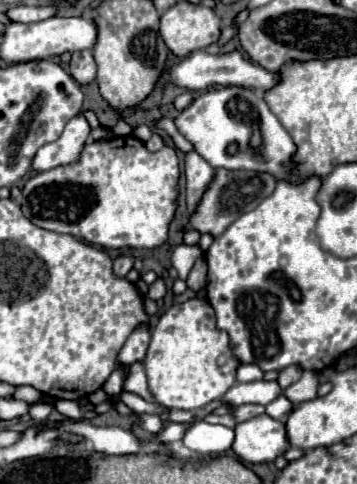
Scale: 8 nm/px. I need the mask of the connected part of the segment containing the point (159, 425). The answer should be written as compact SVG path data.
M140 414L140 422L142 422L142 428L150 434L158 434L164 428L164 422L156 414Z

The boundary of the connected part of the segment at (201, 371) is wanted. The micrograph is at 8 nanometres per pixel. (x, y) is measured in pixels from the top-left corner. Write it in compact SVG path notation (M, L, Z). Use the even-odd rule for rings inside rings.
M200 298L172 304L160 316L150 336L144 368L148 376L148 388L162 406L198 410L214 400L220 400L236 382L236 370L240 362L230 348L228 334L214 328L214 324L210 324L212 320L214 312L210 304Z

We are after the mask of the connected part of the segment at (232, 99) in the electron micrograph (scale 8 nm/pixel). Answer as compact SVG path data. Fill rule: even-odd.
M228 86L208 90L198 96L176 120L176 128L194 144L194 150L212 166L226 170L252 170L270 172L276 178L298 182L302 176L290 176L290 156L296 146L278 118L270 112L264 98L242 86Z

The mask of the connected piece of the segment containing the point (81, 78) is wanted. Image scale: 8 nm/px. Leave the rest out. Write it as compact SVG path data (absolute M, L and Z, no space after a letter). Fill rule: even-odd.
M78 50L70 60L70 74L78 84L88 84L96 78L96 62L92 50Z

